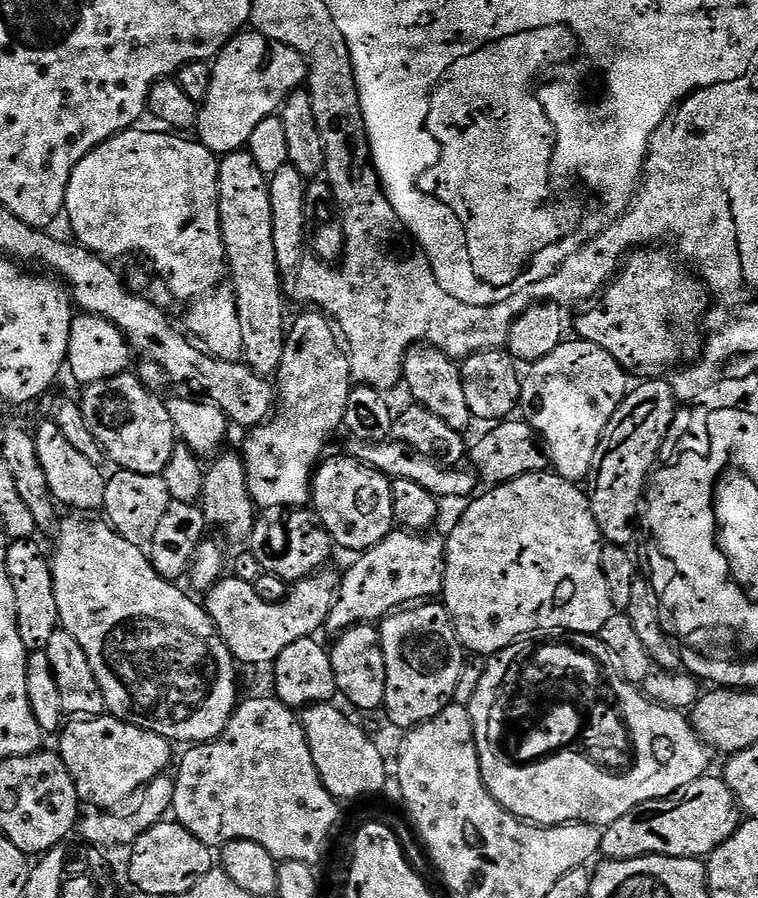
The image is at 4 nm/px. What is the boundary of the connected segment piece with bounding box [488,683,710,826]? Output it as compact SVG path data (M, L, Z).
M626 684L622 686L622 706L626 713L624 722L630 722L632 731L639 747L638 766L629 776L623 778L609 778L602 774L599 763L587 760L587 755L561 756L559 759L548 761L540 767L525 769L524 772L508 770L500 780L492 780L488 793L510 814L514 814L520 820L530 824L541 826L559 826L562 824L594 824L607 826L618 822L630 810L634 810L639 804L645 804L651 800L661 800L675 792L682 792L686 786L693 784L709 771L708 755L706 747L700 735L692 728L692 721L685 713L675 712L666 706L658 706L652 700L648 700L643 691L637 685Z

